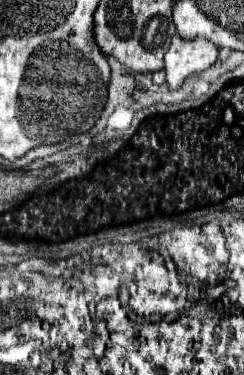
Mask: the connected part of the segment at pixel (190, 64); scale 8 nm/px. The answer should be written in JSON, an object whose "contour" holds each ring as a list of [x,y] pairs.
{"contour":[[[173,36],[169,50],[165,52],[165,70],[169,88],[175,90],[181,86],[185,78],[213,66],[217,54],[219,54],[217,46],[211,44],[207,38],[197,36],[193,40],[183,40],[179,36]]]}

